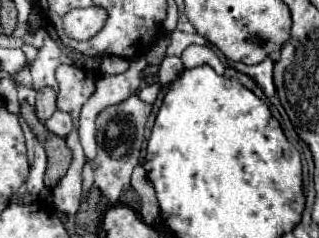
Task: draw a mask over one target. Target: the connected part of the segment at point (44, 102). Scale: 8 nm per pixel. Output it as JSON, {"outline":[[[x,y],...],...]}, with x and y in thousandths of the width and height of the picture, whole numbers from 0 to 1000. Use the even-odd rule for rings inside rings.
{"outline":[[[129,370],[129,378],[116,387],[110,479],[116,479],[116,496],[122,496],[129,513],[154,504],[160,479],[179,462],[179,445],[172,445],[172,412],[179,412],[179,395],[172,395],[166,370]]]}

